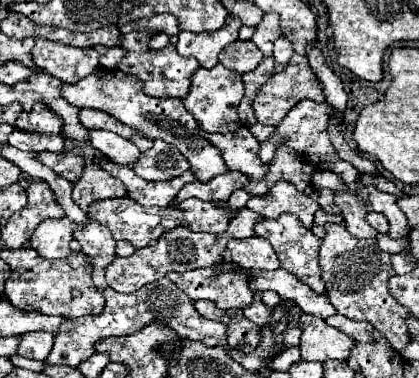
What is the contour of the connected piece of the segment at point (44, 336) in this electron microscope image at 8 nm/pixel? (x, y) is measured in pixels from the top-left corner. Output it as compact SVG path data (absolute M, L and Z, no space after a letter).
M46 331L26 333L26 335L22 335L20 347L18 347L18 355L44 361L48 357L50 349L52 349L52 343L54 343L54 335L52 333L46 333Z

